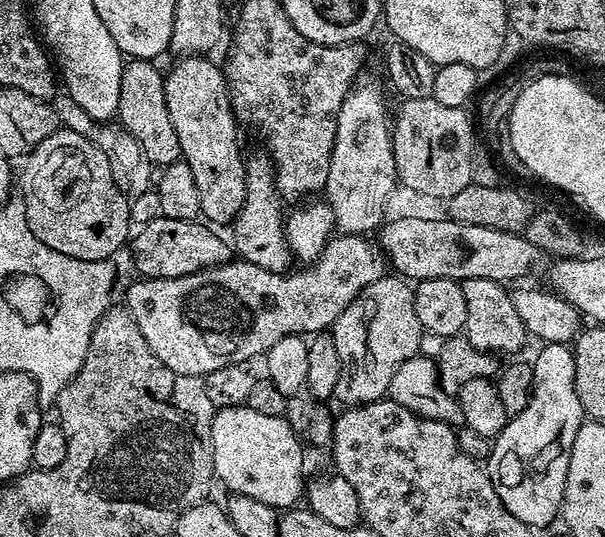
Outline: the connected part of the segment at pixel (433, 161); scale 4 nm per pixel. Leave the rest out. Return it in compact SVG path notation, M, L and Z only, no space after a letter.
M419 98L418 100L402 99L400 101L401 109L397 112L391 120L392 144L394 150L395 166L397 167L398 181L403 185L406 184L413 192L418 192L421 196L430 196L433 200L441 200L447 202L455 194L459 194L459 190L463 190L467 185L474 183L475 176L473 176L473 128L475 132L475 124L471 119L470 113L465 108L456 108L455 106L439 106L439 102L435 102L432 98Z

